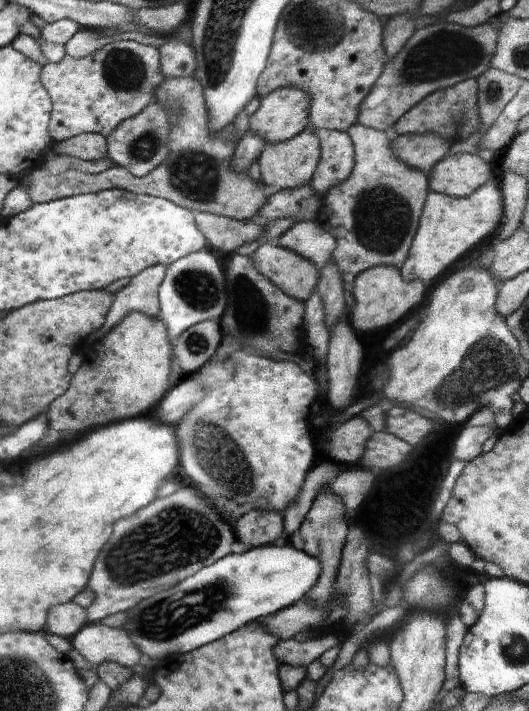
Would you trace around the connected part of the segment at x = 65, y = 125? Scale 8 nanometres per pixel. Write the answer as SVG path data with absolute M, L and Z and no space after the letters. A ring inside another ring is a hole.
M119 40L95 52L92 56L77 59L66 55L57 63L48 62L43 68L44 86L51 92L55 110L51 120L54 142L65 141L84 133L114 135L119 126L133 116L144 112L155 102L158 88L167 82L162 68L162 52L156 46L134 40Z

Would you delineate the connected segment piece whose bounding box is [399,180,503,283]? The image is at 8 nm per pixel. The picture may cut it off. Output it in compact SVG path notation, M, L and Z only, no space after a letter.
M489 180L474 194L467 197L453 197L444 193L432 191L428 195L427 206L424 207L420 228L412 243L412 256L408 257L408 264L399 270L408 280L423 280L425 283L434 281L450 264L454 264L464 252L474 248L480 240L496 230L502 218L502 195L498 184Z

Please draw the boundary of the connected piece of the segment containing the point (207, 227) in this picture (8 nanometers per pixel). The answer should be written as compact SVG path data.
M195 211L195 219L210 245L226 257L233 254L244 242L257 241L265 233L264 223L258 219L239 221L202 211Z

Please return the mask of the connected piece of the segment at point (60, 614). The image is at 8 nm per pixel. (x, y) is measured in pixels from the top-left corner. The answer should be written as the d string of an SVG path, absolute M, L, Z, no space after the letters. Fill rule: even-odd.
M72 601L51 608L47 630L71 641L88 624L89 610Z

